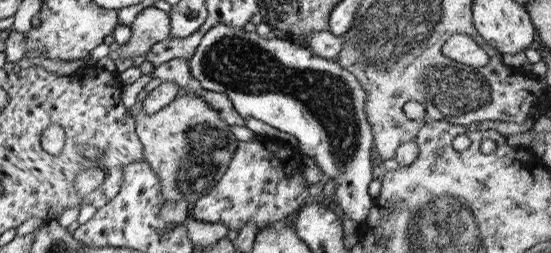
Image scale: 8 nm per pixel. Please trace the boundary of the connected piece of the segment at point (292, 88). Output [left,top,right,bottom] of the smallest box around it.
[189,23,374,224]

